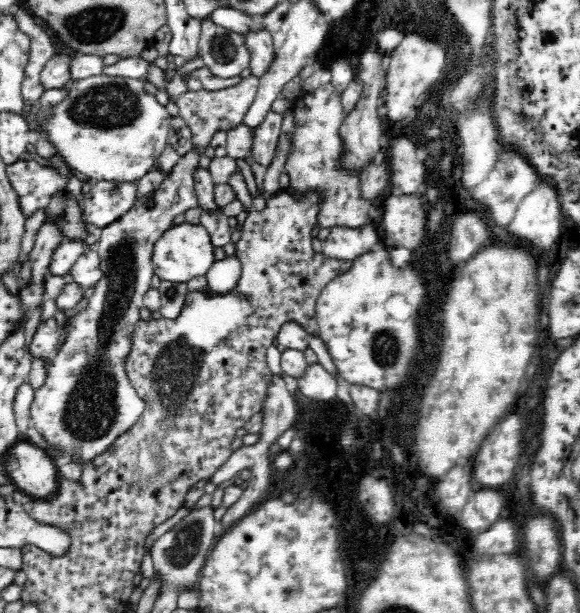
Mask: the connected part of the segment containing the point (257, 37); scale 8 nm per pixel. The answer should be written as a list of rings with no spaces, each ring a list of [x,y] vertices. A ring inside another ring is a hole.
[[[266,28],[248,30],[242,34],[243,44],[249,52],[250,69],[259,76],[273,57],[272,35]]]

